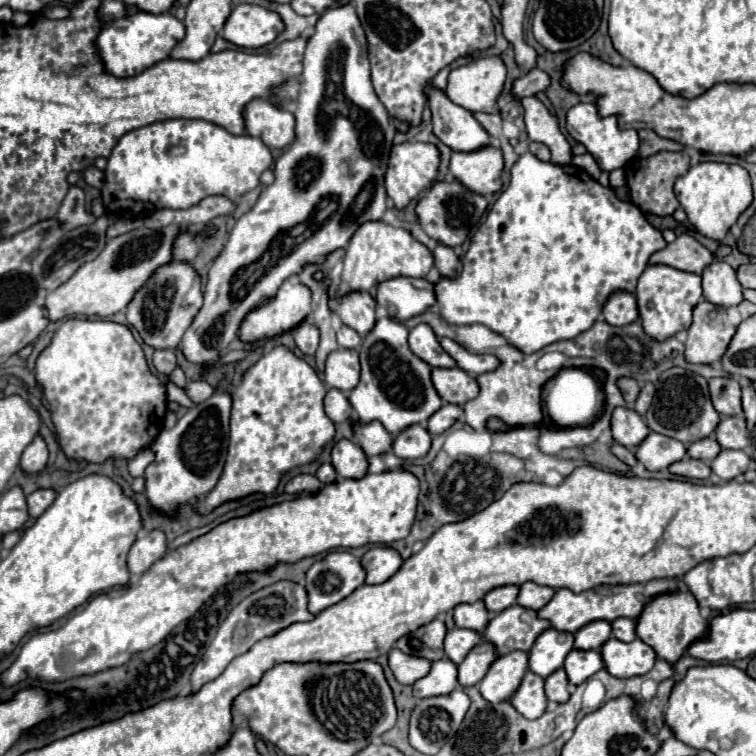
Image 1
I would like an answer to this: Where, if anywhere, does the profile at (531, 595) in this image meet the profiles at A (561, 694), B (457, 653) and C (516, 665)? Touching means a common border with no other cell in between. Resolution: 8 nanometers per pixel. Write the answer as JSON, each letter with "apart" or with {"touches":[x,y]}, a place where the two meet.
{"A":"apart","B":"apart","C":"apart"}

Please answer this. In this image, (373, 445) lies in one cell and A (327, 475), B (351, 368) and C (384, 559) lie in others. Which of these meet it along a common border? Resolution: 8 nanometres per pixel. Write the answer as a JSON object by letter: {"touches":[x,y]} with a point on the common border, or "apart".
{"A":"apart","B":"apart","C":"apart"}

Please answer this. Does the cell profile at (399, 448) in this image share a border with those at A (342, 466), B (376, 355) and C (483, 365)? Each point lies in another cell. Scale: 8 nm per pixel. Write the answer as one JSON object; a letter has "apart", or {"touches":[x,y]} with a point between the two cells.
{"A":"apart","B":{"touches":[409,427]},"C":"apart"}

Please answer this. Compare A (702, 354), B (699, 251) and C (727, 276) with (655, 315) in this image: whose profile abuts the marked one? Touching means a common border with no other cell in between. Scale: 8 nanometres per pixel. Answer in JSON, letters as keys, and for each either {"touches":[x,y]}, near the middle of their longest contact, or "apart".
{"A":{"touches":[692,315]},"B":{"touches":[675,268]},"C":{"touches":[701,287]}}

